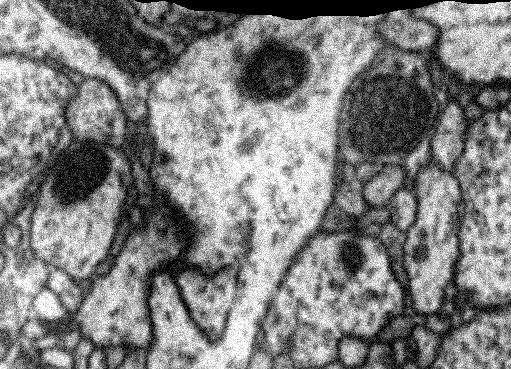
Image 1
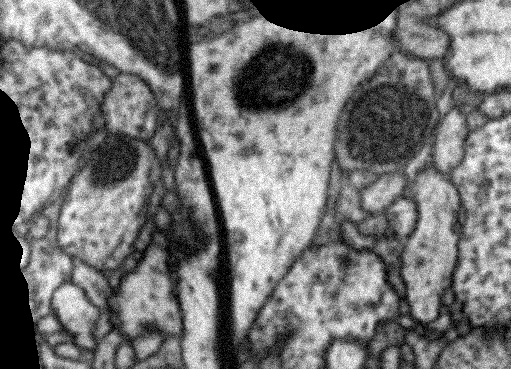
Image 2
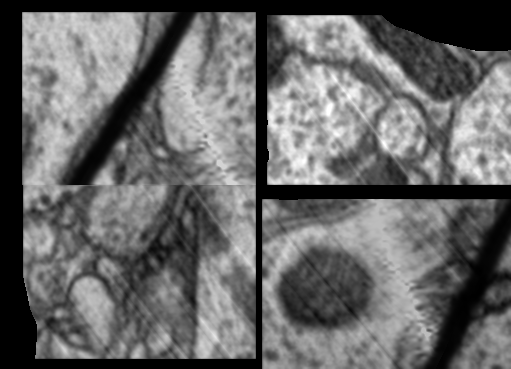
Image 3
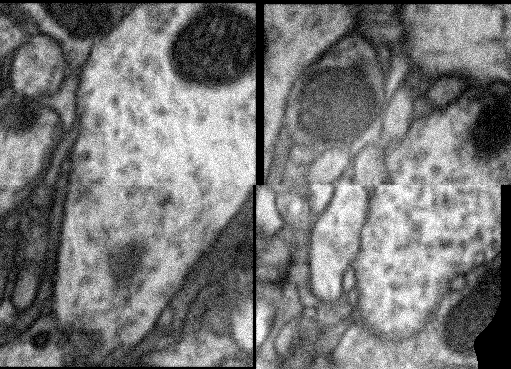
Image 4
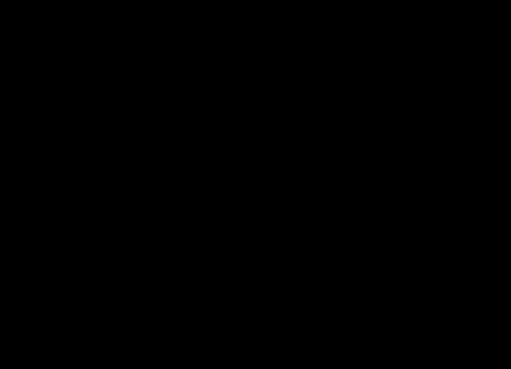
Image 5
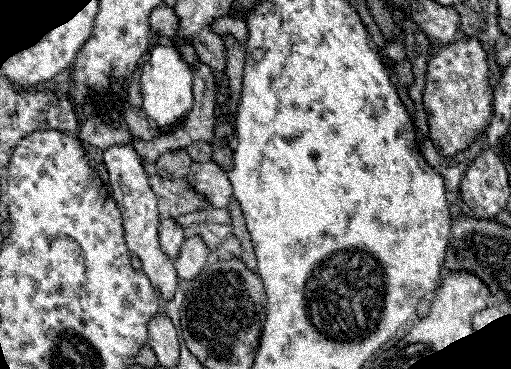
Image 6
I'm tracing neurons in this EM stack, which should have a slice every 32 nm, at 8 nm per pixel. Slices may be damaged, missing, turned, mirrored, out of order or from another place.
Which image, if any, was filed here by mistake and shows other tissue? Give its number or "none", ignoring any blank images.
none

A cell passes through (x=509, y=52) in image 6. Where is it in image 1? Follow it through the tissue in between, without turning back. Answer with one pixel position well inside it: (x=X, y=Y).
(x=12, y=238)

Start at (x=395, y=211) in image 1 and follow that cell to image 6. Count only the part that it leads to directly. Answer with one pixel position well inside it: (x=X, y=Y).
(x=171, y=235)

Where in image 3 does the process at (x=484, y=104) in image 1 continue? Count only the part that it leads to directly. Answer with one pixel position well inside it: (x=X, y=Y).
(x=500, y=292)

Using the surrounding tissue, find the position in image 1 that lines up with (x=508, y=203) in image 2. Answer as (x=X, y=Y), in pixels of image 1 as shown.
(x=505, y=192)

